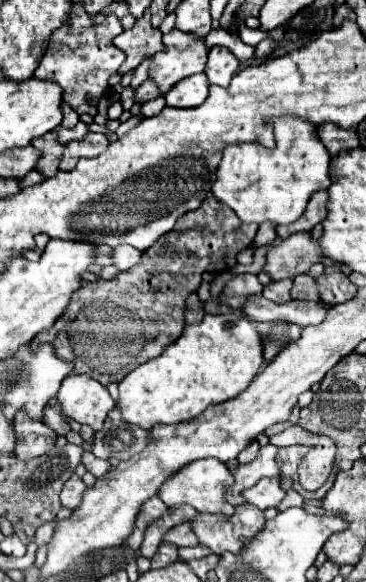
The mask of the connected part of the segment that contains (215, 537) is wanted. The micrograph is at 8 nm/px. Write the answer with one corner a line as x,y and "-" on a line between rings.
196,514
194,520
196,536
200,538
200,544
208,546
214,554
222,555
224,552
240,552
240,540
246,536
238,536
232,529
230,518
224,514

